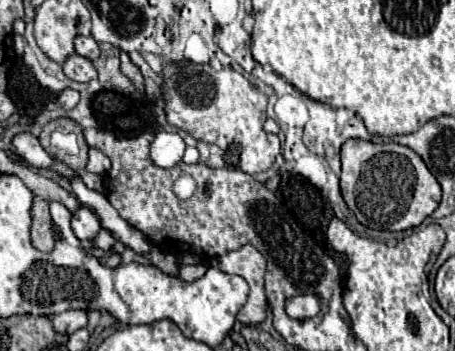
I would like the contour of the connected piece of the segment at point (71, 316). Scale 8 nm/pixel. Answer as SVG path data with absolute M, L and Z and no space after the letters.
M70 309L70 311L66 311L66 313L52 315L50 321L52 321L52 325L54 325L54 329L56 329L58 333L72 335L74 331L86 327L88 317L86 317L86 311L74 311L74 309Z

